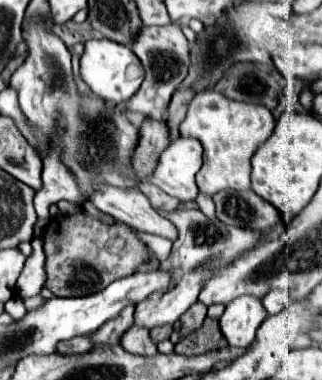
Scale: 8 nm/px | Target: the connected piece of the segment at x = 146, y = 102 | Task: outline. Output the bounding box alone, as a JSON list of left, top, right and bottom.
[125,22,191,118]

